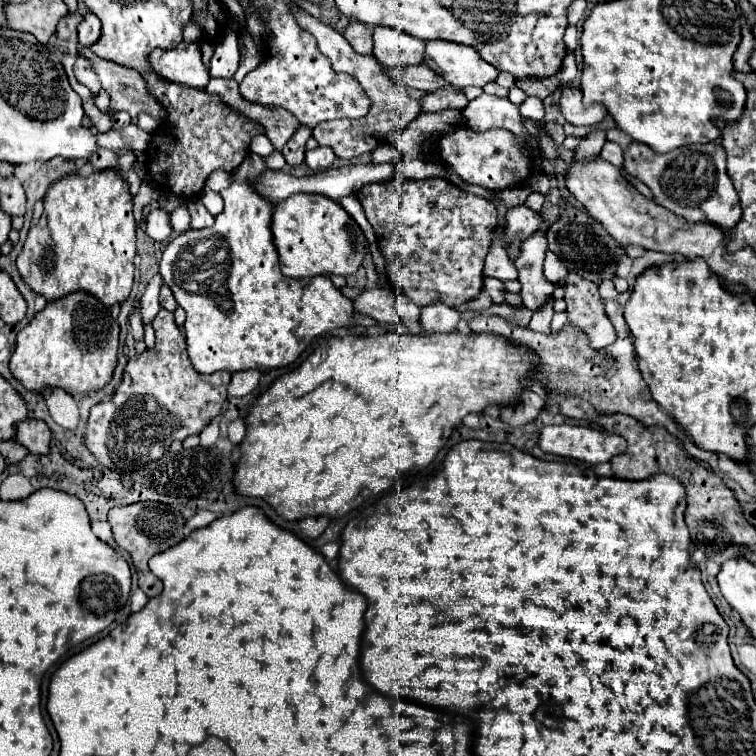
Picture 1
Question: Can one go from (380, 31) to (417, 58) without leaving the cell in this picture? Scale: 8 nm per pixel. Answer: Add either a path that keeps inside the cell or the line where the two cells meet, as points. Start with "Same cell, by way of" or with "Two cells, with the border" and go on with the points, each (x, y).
Same cell, by way of (409, 48), (416, 57)

